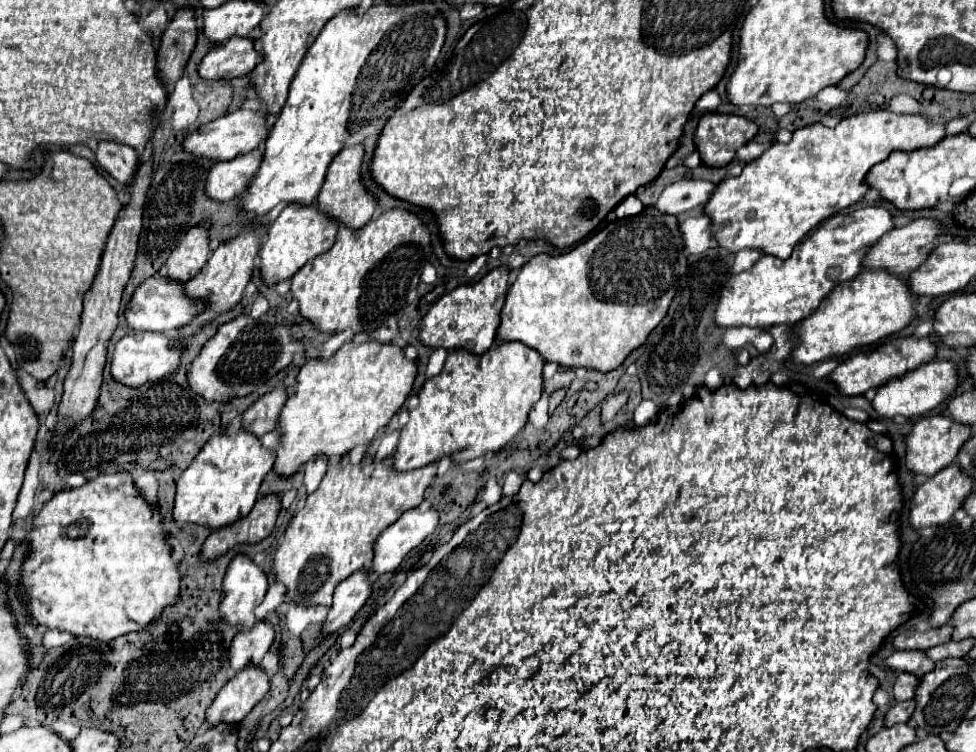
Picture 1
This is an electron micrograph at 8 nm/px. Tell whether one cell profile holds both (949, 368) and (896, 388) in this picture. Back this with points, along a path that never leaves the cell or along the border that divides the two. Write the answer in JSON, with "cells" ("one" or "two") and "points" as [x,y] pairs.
{"cells":"one","points":[[941,382],[905,386]]}

